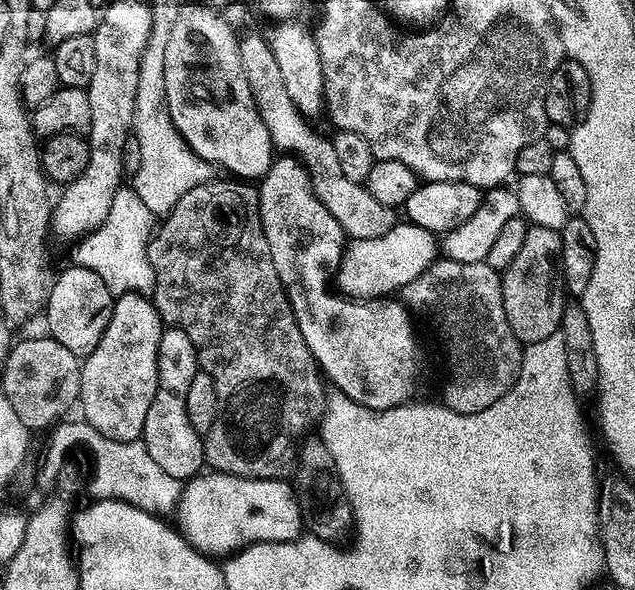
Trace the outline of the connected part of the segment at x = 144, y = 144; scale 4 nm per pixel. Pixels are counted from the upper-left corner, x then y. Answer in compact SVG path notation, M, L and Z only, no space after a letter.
M151 32L150 40L142 54L142 64L138 68L138 96L134 96L132 134L138 140L138 148L142 148L142 165L136 174L131 175L130 186L136 191L138 200L142 200L142 204L146 204L146 208L150 208L153 216L163 216L170 213L174 204L178 204L178 200L182 200L182 196L186 196L186 192L190 192L190 188L209 181L214 174L214 167L208 162L202 161L197 154L189 149L188 145L184 143L184 138L181 137L170 120L170 112L164 99L166 96L167 43L168 41L162 34Z

